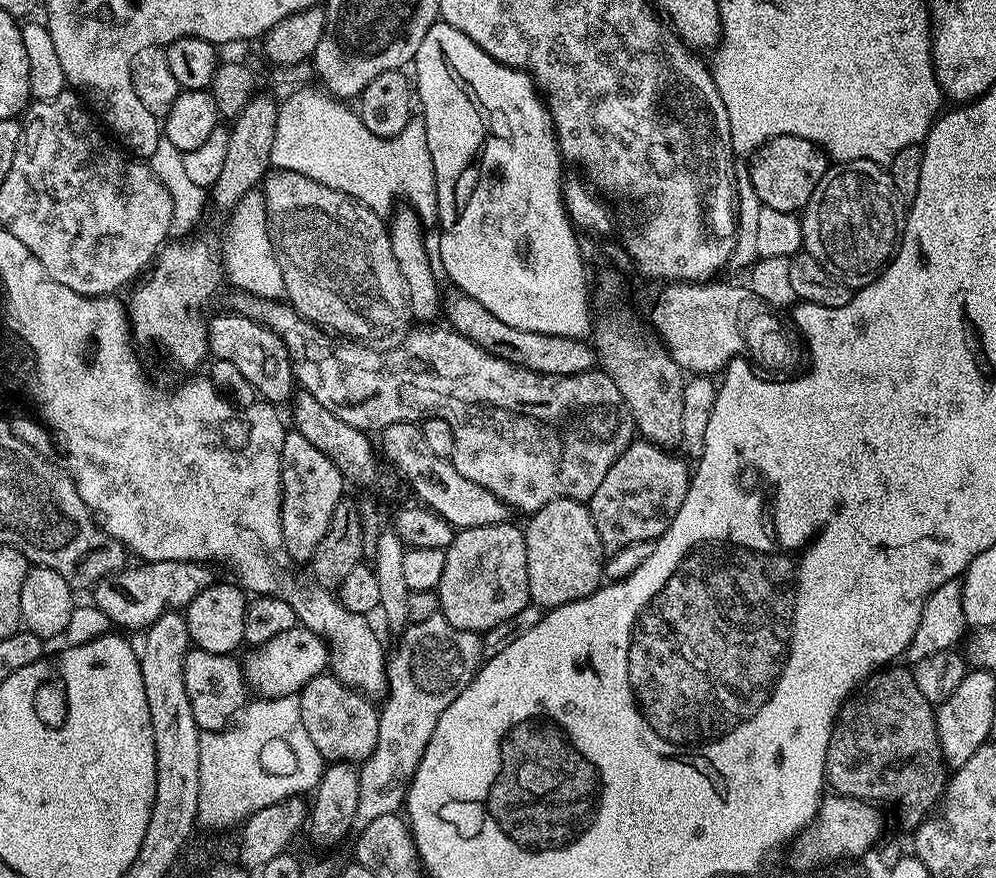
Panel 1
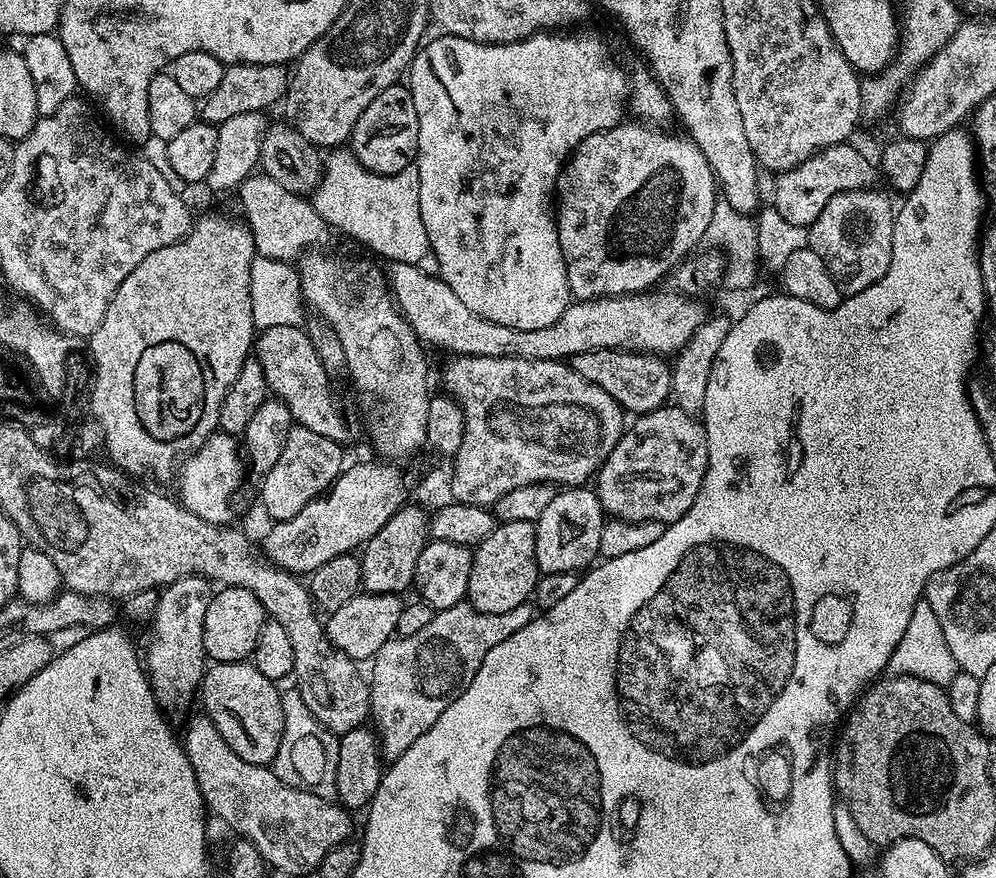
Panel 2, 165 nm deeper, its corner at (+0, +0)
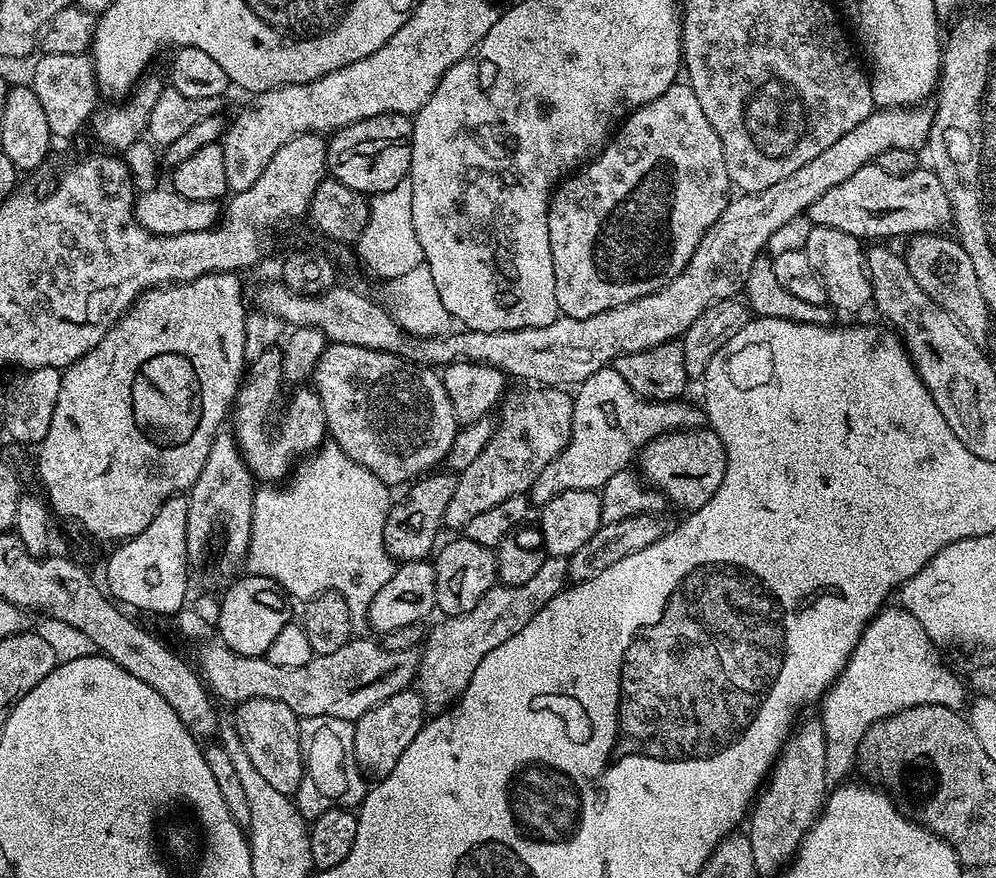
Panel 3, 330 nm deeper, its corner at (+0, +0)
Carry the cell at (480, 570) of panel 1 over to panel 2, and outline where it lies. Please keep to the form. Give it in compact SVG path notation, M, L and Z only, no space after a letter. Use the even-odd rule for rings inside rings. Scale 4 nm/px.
M530 522L497 523L496 529L473 551L470 566L470 586L466 597L467 603L482 614L506 614L514 606L522 606L533 599L536 584L542 573L536 561L536 526Z

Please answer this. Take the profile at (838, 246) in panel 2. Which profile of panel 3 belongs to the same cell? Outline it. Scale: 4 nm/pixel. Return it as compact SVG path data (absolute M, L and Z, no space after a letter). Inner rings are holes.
M812 226L803 252L806 258L810 258L810 266L814 266L822 286L826 286L828 304L837 313L860 312L872 304L872 287L868 281L866 267L866 248L856 236L846 234L842 230Z

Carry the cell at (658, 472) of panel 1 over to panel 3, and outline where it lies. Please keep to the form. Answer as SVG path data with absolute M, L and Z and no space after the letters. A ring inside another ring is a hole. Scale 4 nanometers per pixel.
M708 426L682 432L663 432L640 449L638 464L639 460L639 475L655 491L661 492L671 503L673 500L683 510L706 506L706 502L714 498L714 490L722 486L722 474L726 474L728 469L722 438L718 438L718 434Z

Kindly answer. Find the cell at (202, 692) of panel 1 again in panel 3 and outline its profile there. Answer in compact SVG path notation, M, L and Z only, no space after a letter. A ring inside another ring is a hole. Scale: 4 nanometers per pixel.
M250 698L235 705L231 723L236 726L238 738L242 738L242 746L246 746L246 754L250 754L250 762L274 786L274 790L283 796L292 796L304 777L304 755L300 749L301 717L285 706L283 702L274 702L266 698Z

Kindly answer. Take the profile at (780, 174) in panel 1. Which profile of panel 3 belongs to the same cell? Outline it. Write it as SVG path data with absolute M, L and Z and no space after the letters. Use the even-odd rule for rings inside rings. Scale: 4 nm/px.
M876 163L863 164L846 182L838 182L834 190L826 190L818 202L808 208L807 218L815 227L842 230L846 234L856 236L862 242L884 242L887 236L904 236L911 238L921 232L939 233L952 224L952 207L950 198L946 198L946 190L942 190L942 182L938 182L938 174L934 174L927 166L917 166L910 174L895 176L886 174Z

